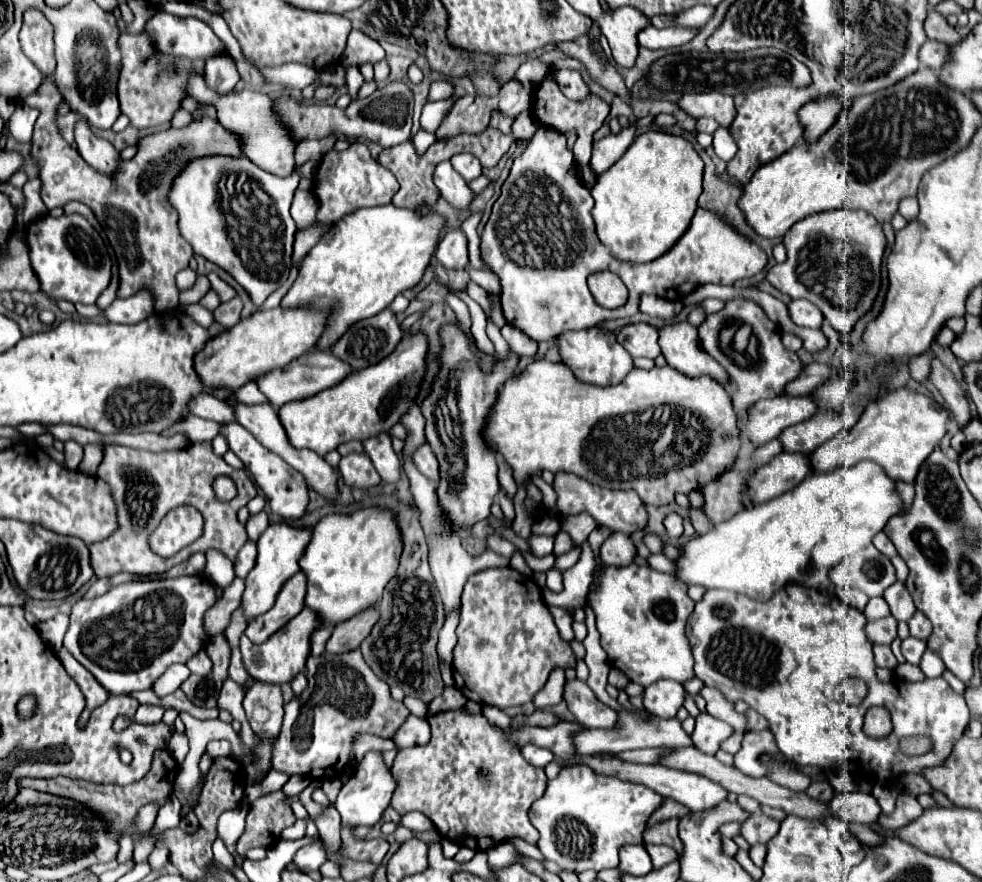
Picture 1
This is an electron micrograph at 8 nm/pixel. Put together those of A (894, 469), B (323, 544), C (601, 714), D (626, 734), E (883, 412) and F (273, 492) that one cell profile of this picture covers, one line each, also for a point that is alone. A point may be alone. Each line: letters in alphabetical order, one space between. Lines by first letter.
A E
B
C
D
F

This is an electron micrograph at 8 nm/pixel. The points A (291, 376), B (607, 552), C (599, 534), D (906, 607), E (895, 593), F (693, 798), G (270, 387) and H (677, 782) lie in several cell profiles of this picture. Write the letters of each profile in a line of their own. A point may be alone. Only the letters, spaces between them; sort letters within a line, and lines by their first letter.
A G
B
C
D E
F H

